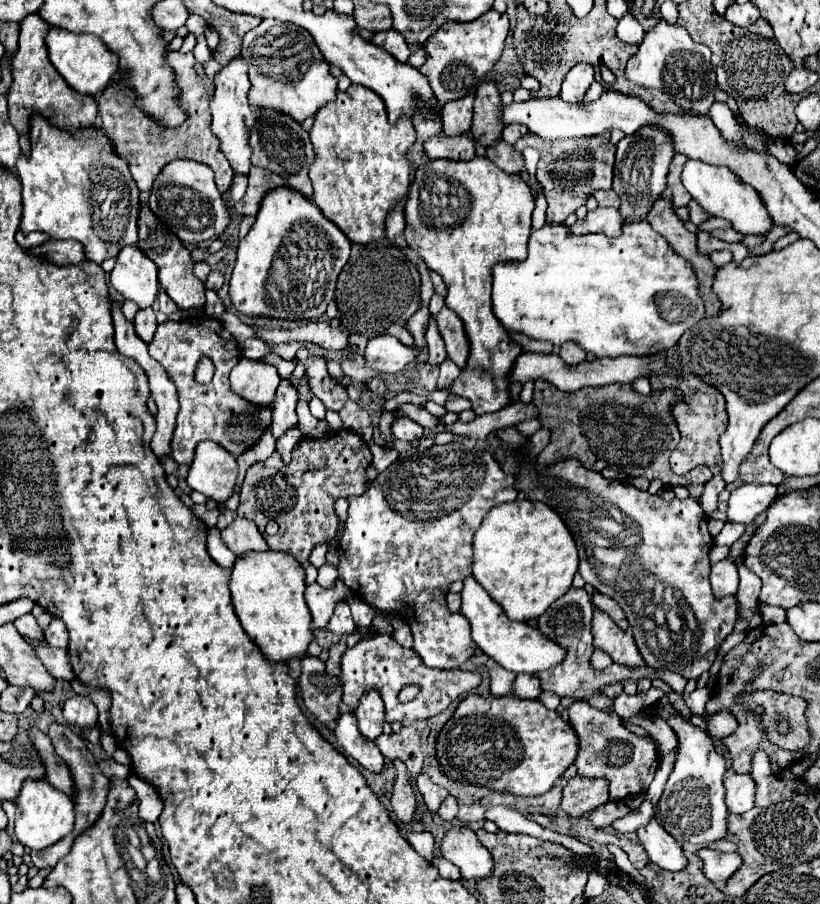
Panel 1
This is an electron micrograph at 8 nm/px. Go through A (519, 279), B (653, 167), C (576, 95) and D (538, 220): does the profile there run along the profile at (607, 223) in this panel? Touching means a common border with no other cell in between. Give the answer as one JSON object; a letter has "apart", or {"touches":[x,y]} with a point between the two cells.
{"A":{"touches":[596,233]},"B":{"touches":[621,214]},"C":"apart","D":"apart"}

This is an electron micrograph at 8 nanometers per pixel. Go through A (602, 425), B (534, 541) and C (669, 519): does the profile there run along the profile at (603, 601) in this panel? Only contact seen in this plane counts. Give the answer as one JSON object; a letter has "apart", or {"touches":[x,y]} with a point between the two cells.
{"A":"apart","B":"apart","C":{"touches":[618,604]}}

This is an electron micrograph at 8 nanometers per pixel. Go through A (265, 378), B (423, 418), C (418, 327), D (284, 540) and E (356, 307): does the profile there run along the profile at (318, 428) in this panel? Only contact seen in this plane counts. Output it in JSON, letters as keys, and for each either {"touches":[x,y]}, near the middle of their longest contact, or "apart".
{"A":"apart","B":"apart","C":"apart","D":{"touches":[318,438]},"E":"apart"}

